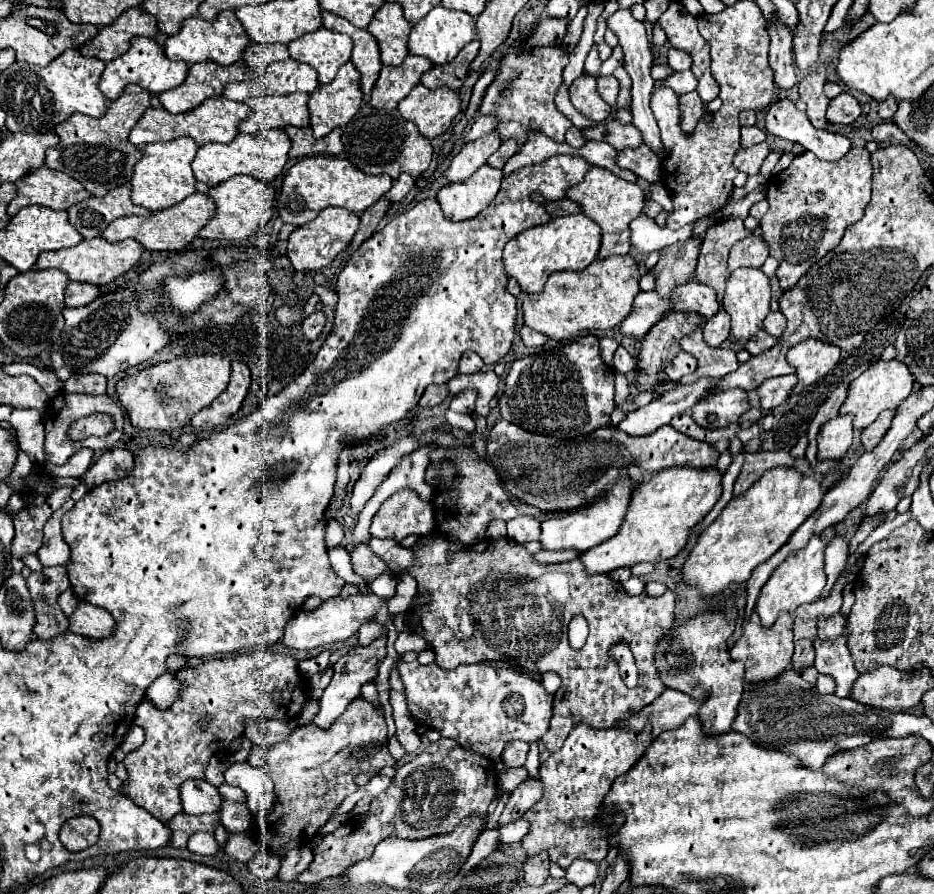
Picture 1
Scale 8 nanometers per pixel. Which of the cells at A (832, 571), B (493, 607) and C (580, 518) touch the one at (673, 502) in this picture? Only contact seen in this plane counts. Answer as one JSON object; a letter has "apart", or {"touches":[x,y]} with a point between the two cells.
{"A":"apart","B":{"touches":[587,572]},"C":{"touches":[619,526]}}

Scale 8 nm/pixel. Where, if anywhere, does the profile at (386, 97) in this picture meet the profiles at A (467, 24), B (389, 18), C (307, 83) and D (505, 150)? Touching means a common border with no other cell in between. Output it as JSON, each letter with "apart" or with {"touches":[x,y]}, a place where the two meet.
{"A":{"touches":[423,57]},"B":{"touches":[396,65]},"C":"apart","D":"apart"}

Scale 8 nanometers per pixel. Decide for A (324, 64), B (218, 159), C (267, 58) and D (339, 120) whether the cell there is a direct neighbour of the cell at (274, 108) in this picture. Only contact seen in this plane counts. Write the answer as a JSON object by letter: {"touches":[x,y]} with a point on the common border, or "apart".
{"A":"apart","B":{"touches":[261,130]},"C":"apart","D":{"touches":[307,109]}}

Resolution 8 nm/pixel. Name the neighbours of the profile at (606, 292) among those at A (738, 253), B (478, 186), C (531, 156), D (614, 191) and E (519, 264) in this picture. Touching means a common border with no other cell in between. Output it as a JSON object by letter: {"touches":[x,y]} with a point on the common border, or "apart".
{"A":"apart","B":"apart","C":"apart","D":{"touches":[614,255]},"E":{"touches":[560,271]}}

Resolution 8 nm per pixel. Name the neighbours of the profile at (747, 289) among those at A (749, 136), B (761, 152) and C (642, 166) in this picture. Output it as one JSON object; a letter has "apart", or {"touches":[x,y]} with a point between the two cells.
{"A":"apart","B":"apart","C":"apart"}

